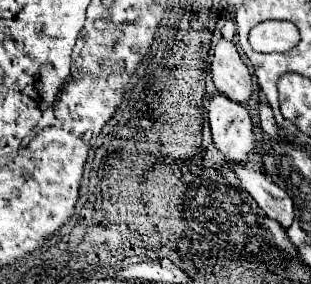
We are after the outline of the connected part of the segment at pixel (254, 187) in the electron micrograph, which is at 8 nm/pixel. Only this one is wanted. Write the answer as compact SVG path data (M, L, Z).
M230 163L232 171L240 179L242 187L254 197L254 201L260 205L260 209L274 221L278 221L284 229L290 227L294 217L294 205L290 195L280 189L270 177L266 177L262 171L254 169L252 165L244 163Z

